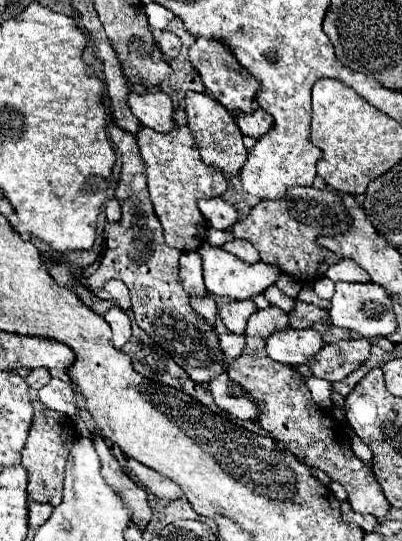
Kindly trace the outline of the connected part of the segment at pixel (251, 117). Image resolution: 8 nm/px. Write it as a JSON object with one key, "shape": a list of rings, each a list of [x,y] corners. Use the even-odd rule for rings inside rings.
{"shape":[[[255,109],[253,113],[233,113],[233,115],[235,115],[235,123],[241,129],[241,133],[253,139],[259,139],[273,125],[271,115],[267,115],[263,109]]]}

